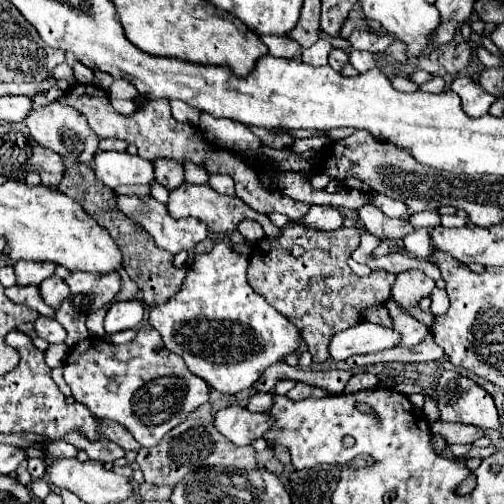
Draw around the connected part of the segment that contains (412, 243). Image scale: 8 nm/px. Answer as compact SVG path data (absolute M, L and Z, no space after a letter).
M413 227L409 235L405 235L403 245L421 261L427 263L427 245L431 245L431 227Z

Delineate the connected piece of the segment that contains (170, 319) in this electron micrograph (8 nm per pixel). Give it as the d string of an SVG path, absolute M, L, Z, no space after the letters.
M217 243L209 253L195 255L181 291L167 303L153 307L149 315L149 323L161 333L165 347L183 357L193 375L205 379L219 393L229 395L249 389L269 365L281 361L287 353L297 351L299 347L297 327L289 323L275 307L271 307L263 295L249 287L245 275L247 263L249 257L233 253L225 243Z

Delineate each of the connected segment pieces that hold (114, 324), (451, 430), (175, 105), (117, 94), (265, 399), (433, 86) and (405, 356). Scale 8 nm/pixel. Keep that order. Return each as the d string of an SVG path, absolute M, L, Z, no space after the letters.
M119 301L113 303L105 317L105 333L113 335L125 329L135 329L143 319L143 303L141 301Z
M435 421L431 425L431 429L433 429L433 433L443 435L447 443L473 443L485 435L485 431L481 431L479 427L469 425L469 423L459 423L459 421L455 421L455 423Z
M169 101L171 103L171 109L173 109L173 117L181 123L191 123L191 125L197 125L199 123L199 115L201 111L199 109L193 109L191 105L185 105L183 101Z
M115 79L107 93L111 99L133 99L133 97L137 97L137 89L133 87L131 81L125 81L125 79Z
M255 393L251 399L249 399L249 403L247 403L247 409L249 411L267 411L269 407L271 407L271 403L273 403L273 399L271 399L271 395L263 395L263 393Z
M434 77L432 80L420 85L420 90L428 93L439 94L447 89L447 84L441 77Z
M429 335L425 341L421 341L415 347L393 347L393 349L383 349L377 353L365 353L365 355L353 355L347 359L347 365L361 367L361 365L371 365L371 363L389 363L389 361L401 361L401 363L419 363L419 361L437 361L445 353L439 345L435 345L433 337Z

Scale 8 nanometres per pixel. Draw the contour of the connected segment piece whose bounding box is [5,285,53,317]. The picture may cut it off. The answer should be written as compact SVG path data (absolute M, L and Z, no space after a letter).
M13 285L13 287L7 287L7 289L5 289L5 295L7 295L11 301L15 301L15 303L23 303L23 305L35 309L35 311L41 313L41 315L53 317L53 309L41 301L41 295L39 295L39 291L37 291L35 285L29 285L29 287Z

